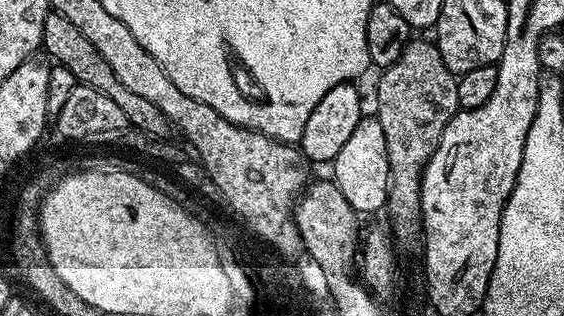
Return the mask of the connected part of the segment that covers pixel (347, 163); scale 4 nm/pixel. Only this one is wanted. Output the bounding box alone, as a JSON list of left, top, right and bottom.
[331,116,389,215]

